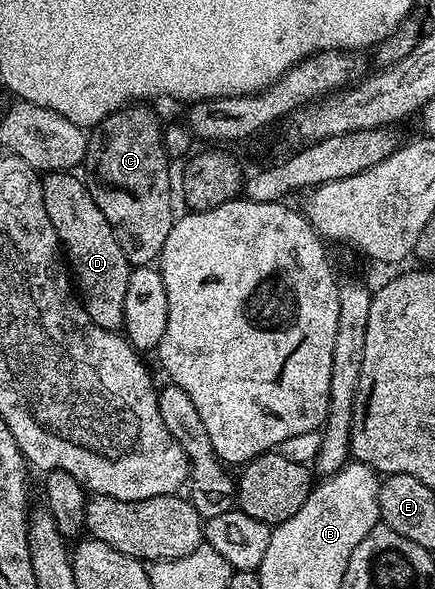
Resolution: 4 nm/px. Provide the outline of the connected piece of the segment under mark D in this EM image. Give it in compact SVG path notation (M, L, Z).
M69 171L46 173L41 177L43 191L43 207L47 207L47 219L51 219L51 227L55 227L55 235L61 240L63 256L71 270L79 300L84 305L91 323L104 329L120 330L125 324L123 317L123 299L127 299L127 283L131 266L127 255L123 255L123 247L119 247L119 239L115 239L115 231L111 223L107 223L107 215L99 211L95 199L91 199L91 191L85 186L80 176Z

